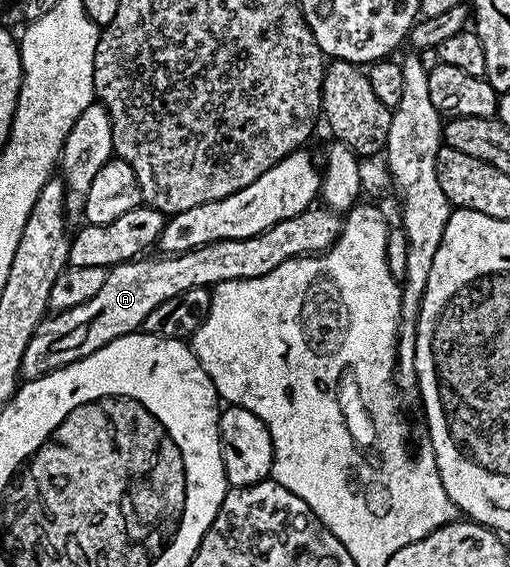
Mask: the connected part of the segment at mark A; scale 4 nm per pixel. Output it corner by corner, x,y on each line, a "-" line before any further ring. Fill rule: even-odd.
311,206
296,218
276,222
276,226
252,238
208,242
196,250
157,254
151,260
135,258
116,264
107,271
104,286
100,286
100,291
92,294
88,302
80,302
80,306
72,306
63,312
54,312
40,321
24,349
24,358
20,362
21,379
40,378
108,346
108,342
116,338
139,331
144,318
148,318
160,302
168,302
168,298
176,298
176,294
184,294
184,290
213,289
220,282
260,278
297,256
325,254
338,241
343,223
343,217
333,208

